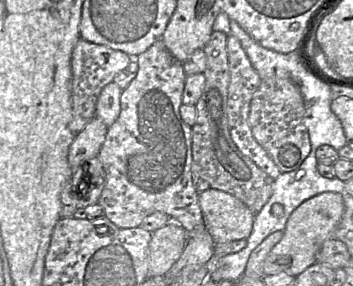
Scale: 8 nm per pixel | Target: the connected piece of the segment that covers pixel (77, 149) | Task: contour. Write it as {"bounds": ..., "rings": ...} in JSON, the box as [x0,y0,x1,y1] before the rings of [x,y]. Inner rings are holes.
{"bounds":[68,116,108,169],"rings":[[[94,116],[85,127],[78,132],[68,151],[68,163],[75,169],[83,162],[96,157],[105,139],[108,127]]]}

